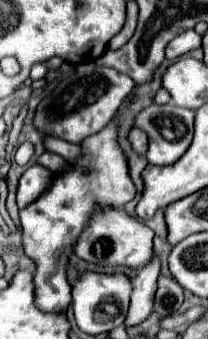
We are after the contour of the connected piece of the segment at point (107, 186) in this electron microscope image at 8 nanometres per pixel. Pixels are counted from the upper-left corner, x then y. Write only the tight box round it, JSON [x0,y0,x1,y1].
[20,122,136,314]

